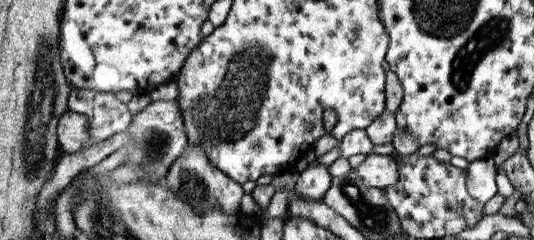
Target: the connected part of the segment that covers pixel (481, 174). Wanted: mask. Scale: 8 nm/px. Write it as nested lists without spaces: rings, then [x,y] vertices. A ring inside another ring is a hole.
[[[493,158],[468,163],[465,169],[466,186],[473,200],[485,204],[498,192],[496,175],[499,170]]]

